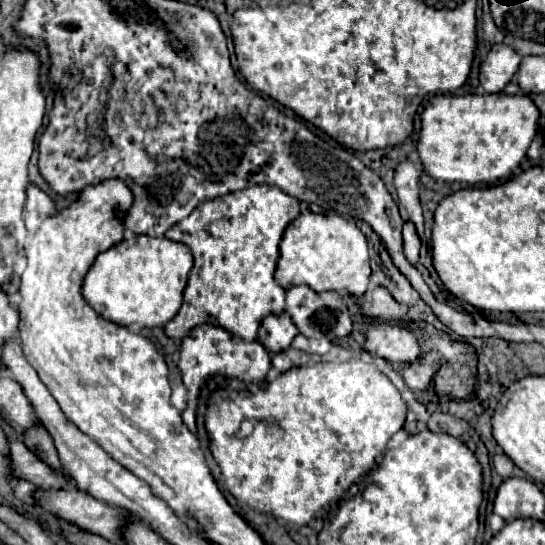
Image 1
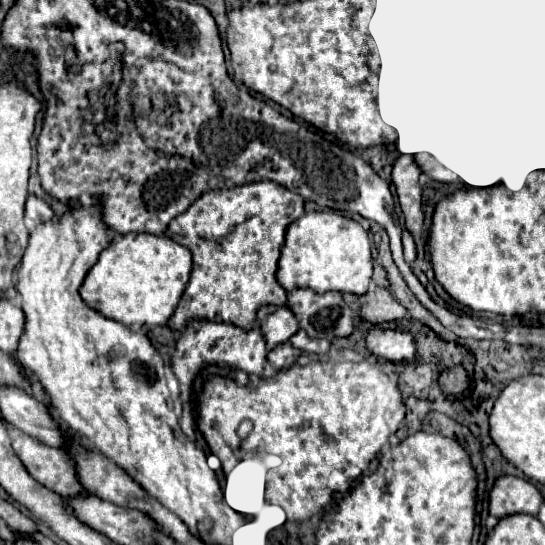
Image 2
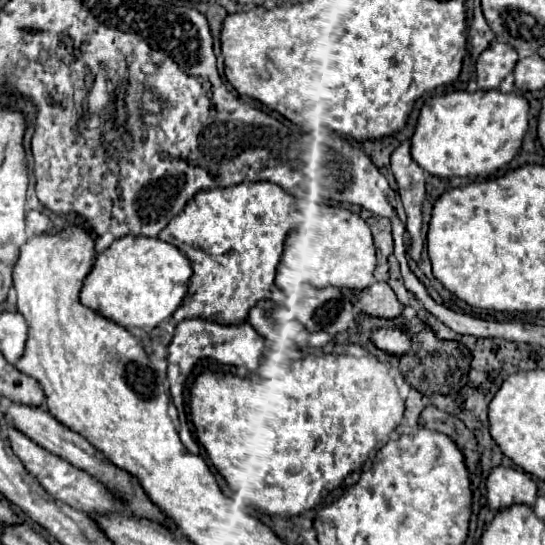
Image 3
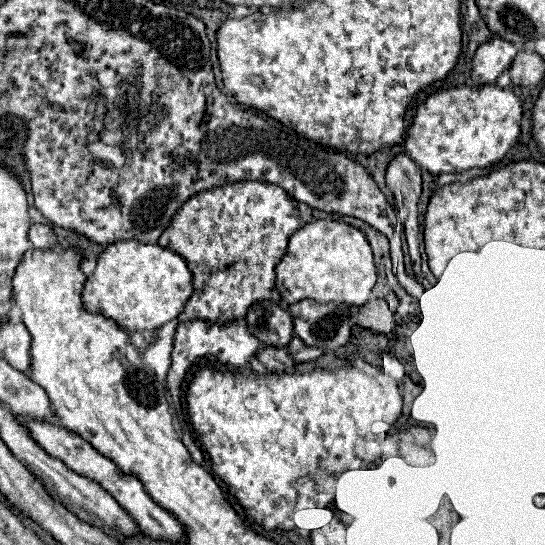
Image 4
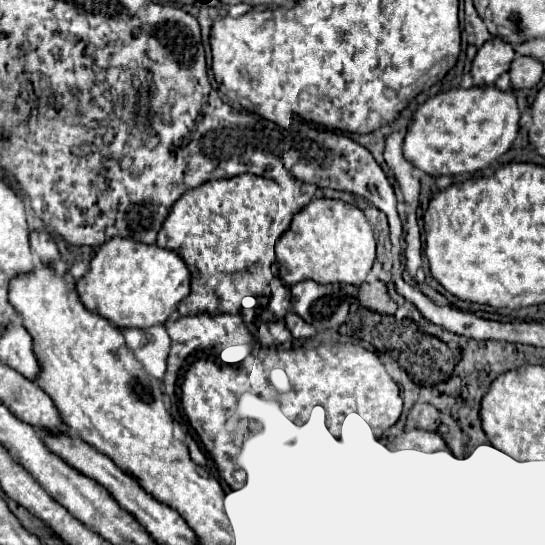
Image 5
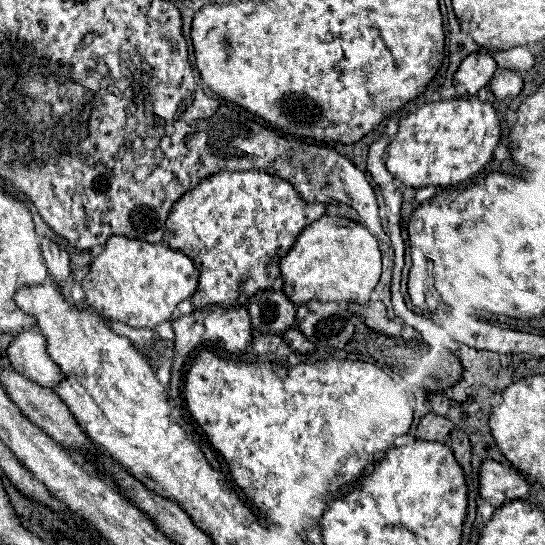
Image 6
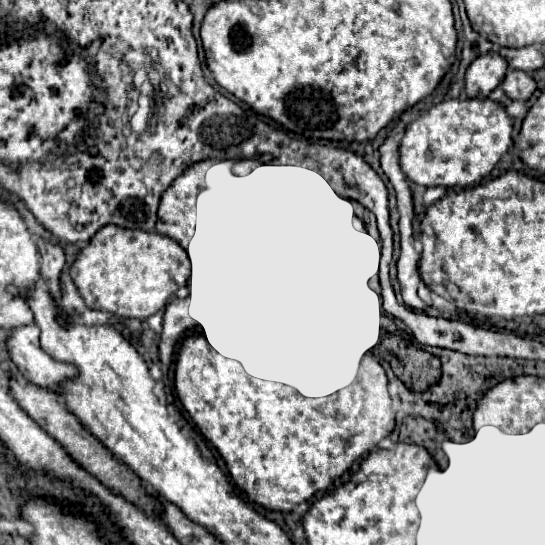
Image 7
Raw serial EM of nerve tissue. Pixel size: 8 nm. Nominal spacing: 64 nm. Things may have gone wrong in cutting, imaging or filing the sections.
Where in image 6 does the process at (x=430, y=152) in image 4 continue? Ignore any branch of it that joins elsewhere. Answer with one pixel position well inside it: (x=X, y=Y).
(x=449, y=142)

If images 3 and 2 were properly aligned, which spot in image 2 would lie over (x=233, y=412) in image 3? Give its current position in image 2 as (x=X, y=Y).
(x=234, y=407)

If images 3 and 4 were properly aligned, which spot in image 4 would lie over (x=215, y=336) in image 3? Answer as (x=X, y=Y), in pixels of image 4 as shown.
(x=216, y=342)

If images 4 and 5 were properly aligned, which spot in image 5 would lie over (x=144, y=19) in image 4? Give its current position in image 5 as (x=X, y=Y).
(x=143, y=18)

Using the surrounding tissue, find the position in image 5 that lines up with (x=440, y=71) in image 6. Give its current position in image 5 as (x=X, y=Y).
(x=455, y=60)

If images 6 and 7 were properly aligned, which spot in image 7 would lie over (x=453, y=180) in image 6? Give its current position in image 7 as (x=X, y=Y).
(x=467, y=179)

